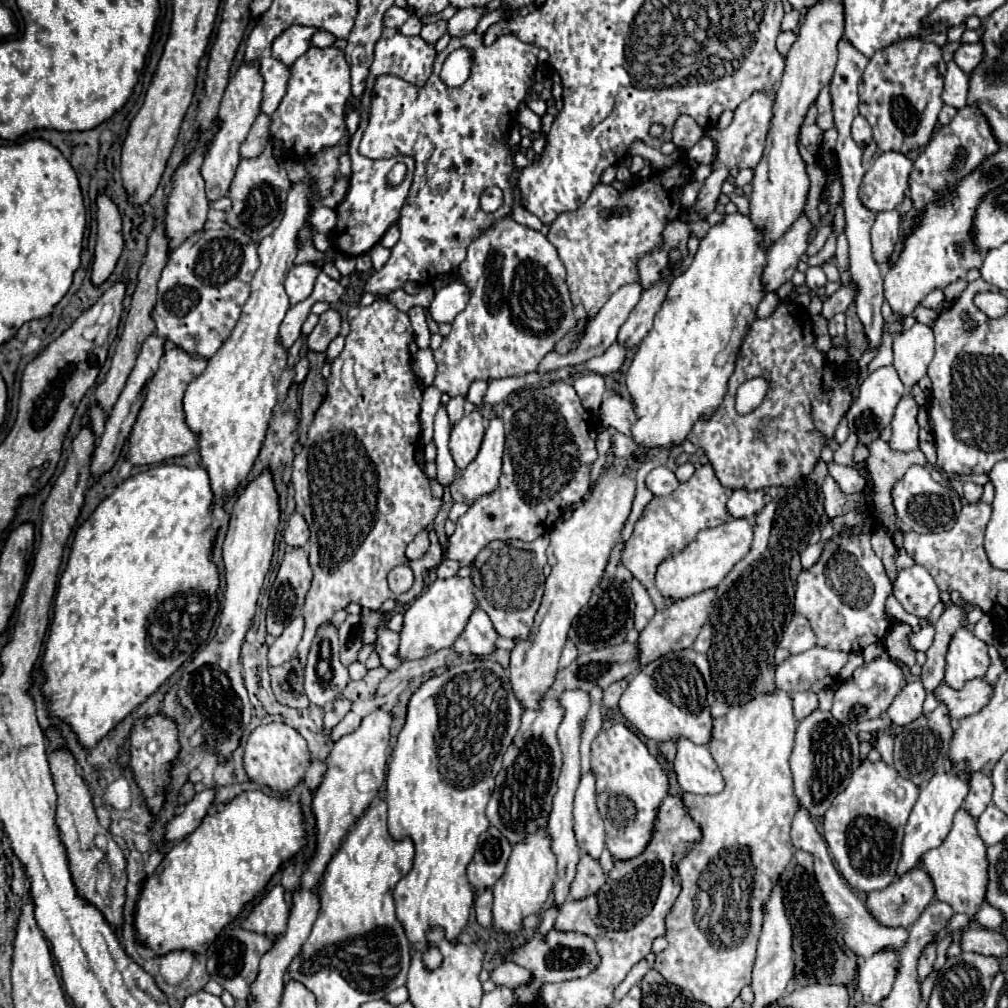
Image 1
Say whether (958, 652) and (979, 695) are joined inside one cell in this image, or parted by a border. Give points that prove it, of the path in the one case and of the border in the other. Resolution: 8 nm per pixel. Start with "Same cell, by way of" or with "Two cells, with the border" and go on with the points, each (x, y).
Two cells, with the border (944, 682), (947, 682), (953, 689), (961, 689), (961, 687), (965, 686), (966, 682), (982, 676)

